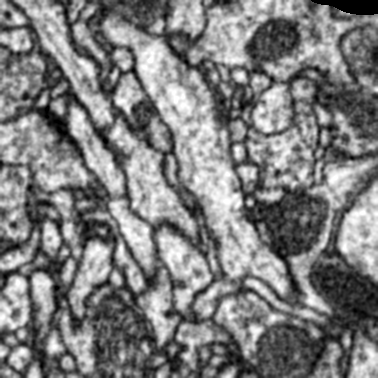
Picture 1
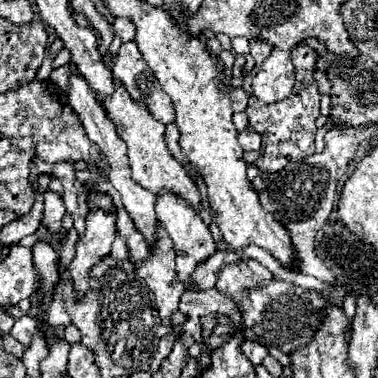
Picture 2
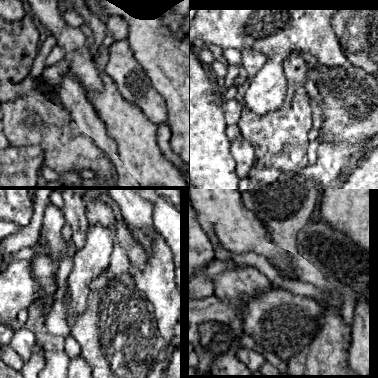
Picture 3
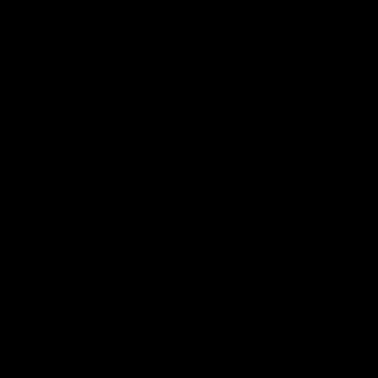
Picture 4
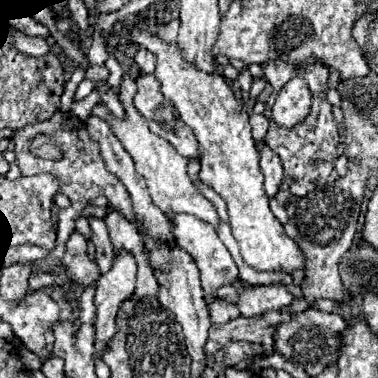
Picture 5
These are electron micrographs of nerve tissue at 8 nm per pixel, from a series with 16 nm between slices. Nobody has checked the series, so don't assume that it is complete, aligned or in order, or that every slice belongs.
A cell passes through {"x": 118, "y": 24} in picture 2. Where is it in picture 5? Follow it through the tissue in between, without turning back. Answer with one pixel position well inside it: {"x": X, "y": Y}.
{"x": 147, "y": 63}

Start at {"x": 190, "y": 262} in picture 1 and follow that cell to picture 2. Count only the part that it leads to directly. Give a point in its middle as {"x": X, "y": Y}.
{"x": 192, "y": 240}

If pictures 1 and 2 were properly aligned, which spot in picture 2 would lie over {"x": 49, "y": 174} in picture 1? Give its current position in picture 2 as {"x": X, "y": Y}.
{"x": 51, "y": 144}

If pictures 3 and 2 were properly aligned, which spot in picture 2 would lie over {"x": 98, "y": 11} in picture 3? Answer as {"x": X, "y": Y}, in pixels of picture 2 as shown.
{"x": 106, "y": 13}

